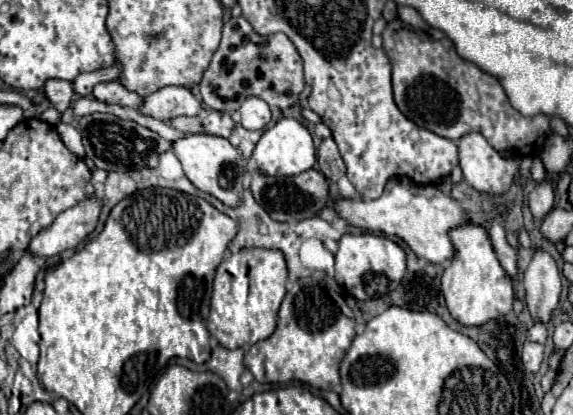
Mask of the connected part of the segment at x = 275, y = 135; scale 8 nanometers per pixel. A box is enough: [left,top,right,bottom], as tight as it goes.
[252,119,316,177]

